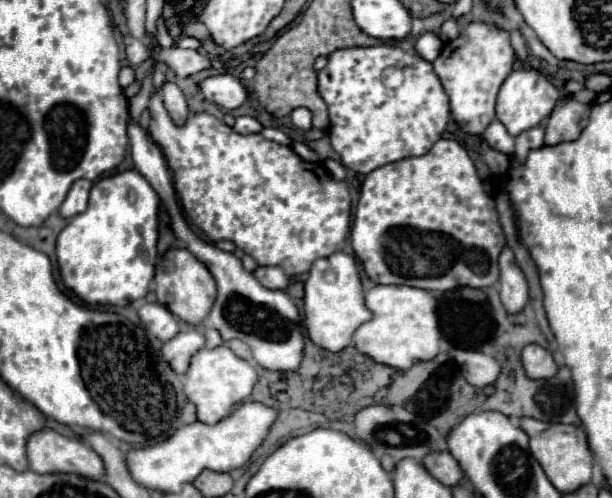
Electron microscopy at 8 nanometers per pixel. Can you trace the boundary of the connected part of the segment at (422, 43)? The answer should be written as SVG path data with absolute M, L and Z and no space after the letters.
M429 31L419 35L419 39L415 43L417 53L427 61L435 61L437 55L441 53L441 47L443 47L443 41L435 33L429 33Z

